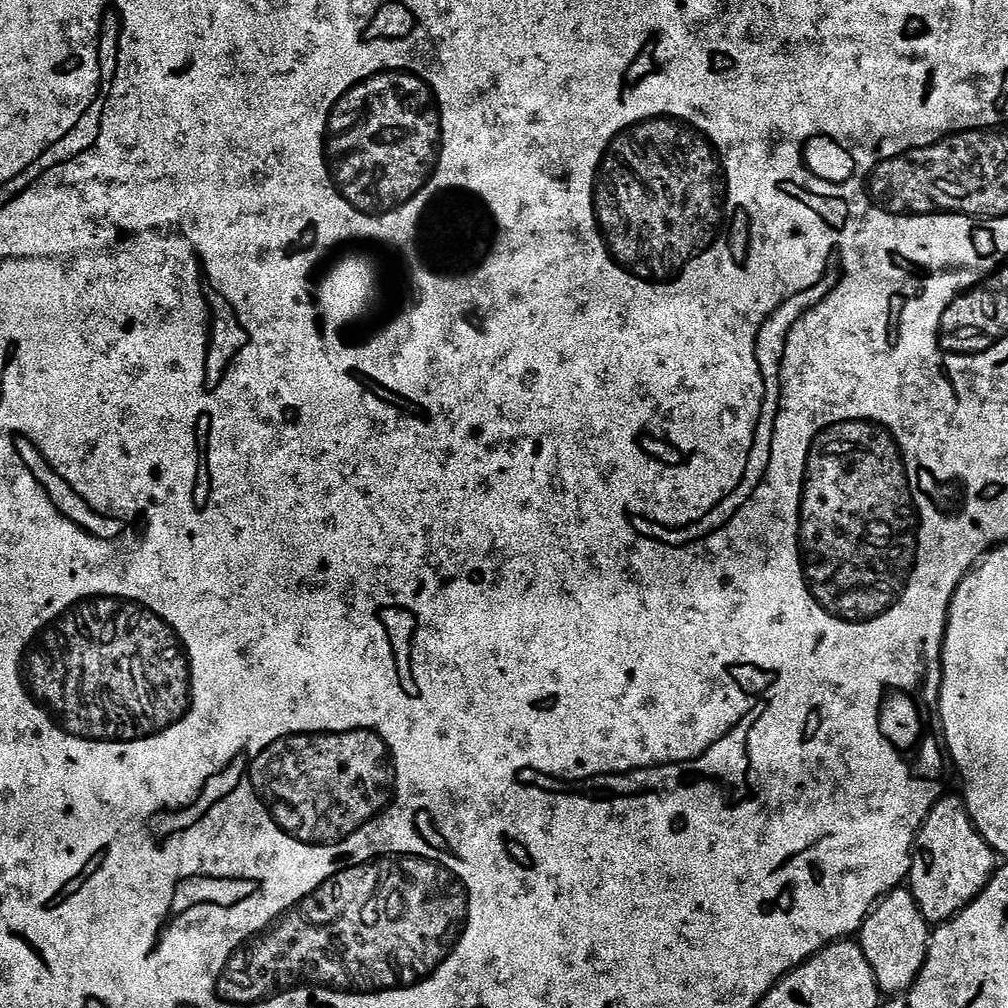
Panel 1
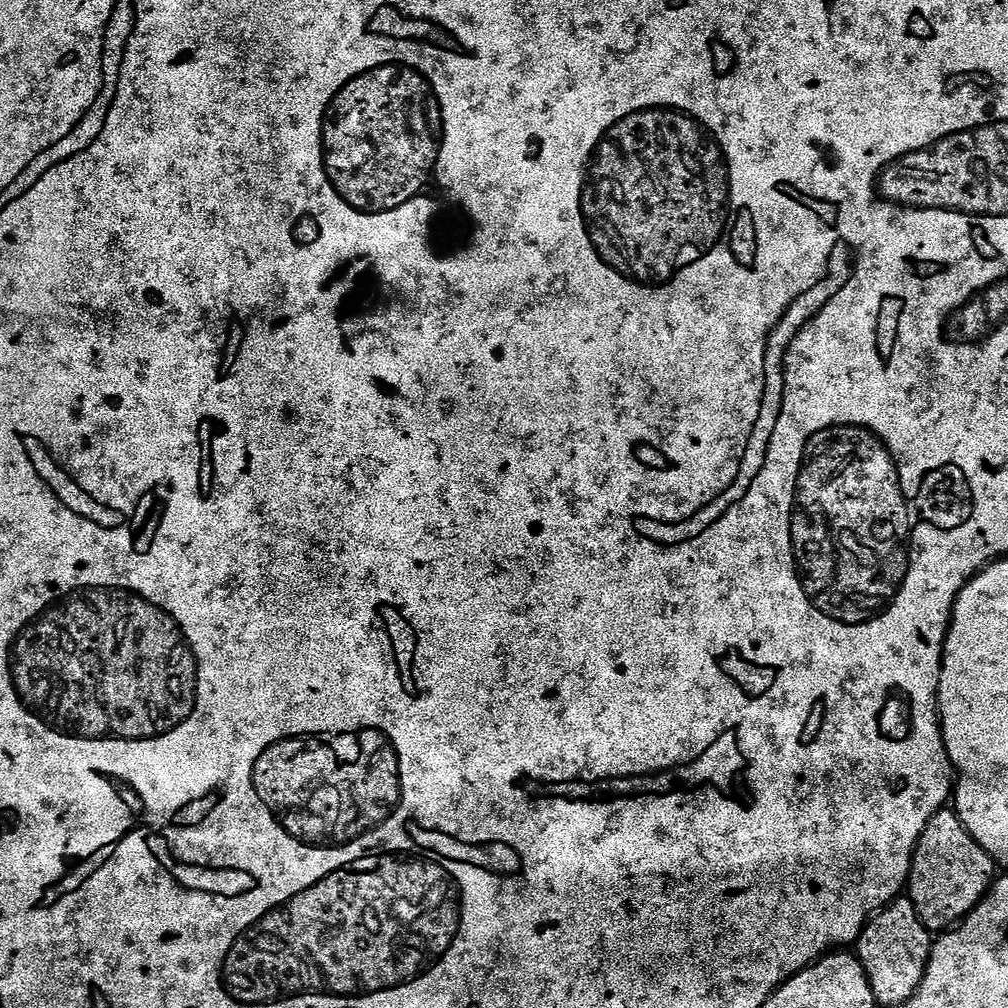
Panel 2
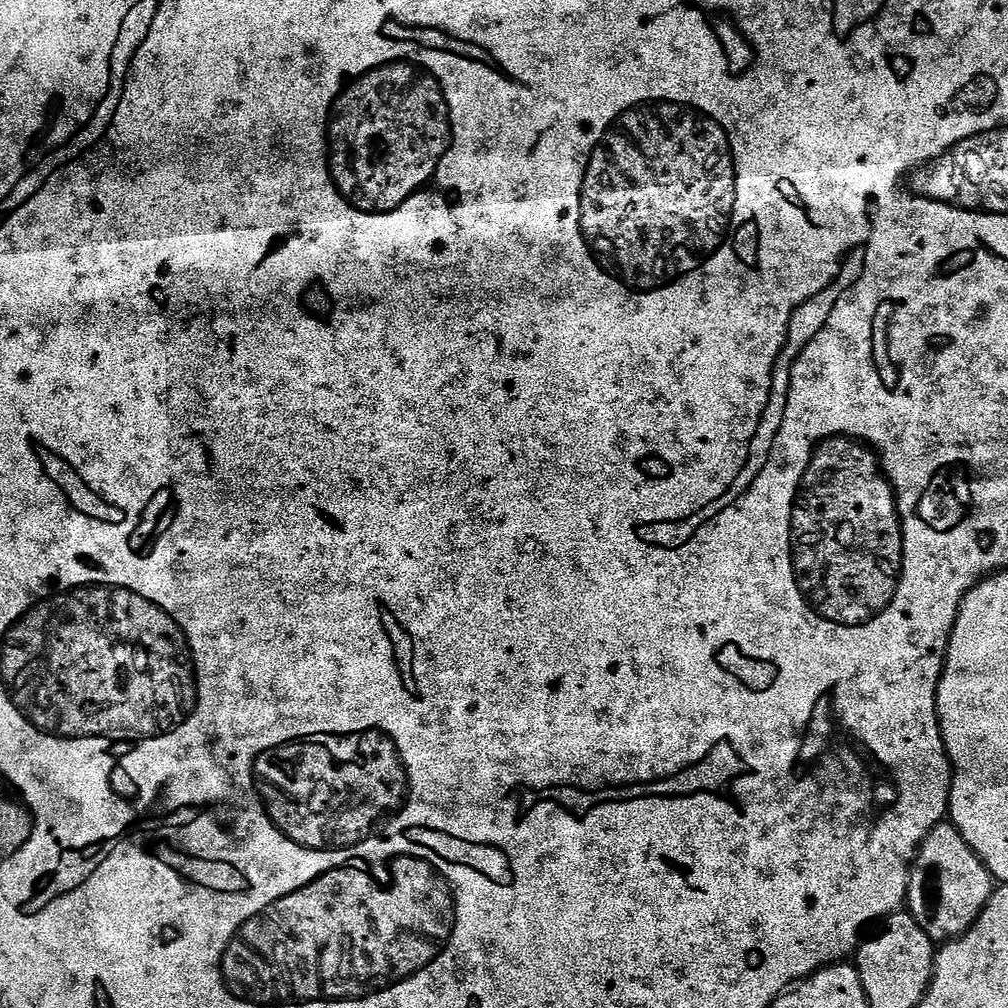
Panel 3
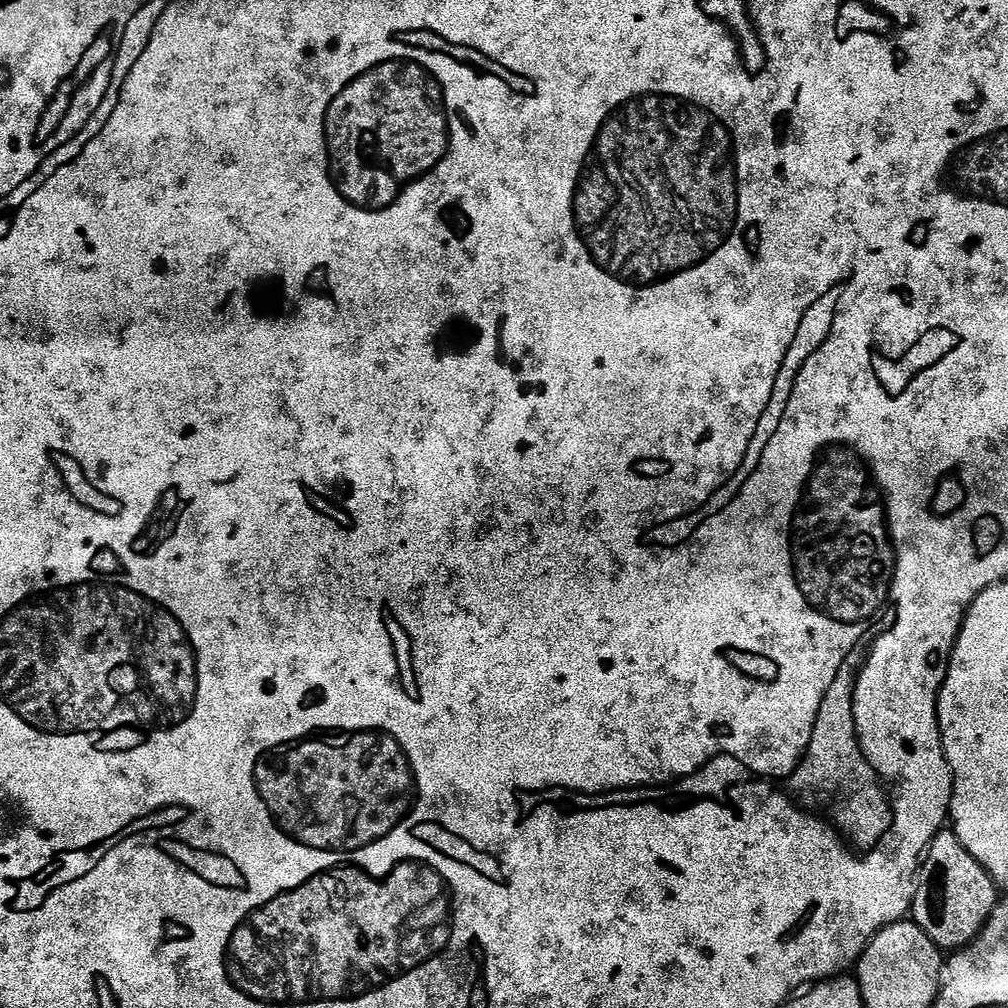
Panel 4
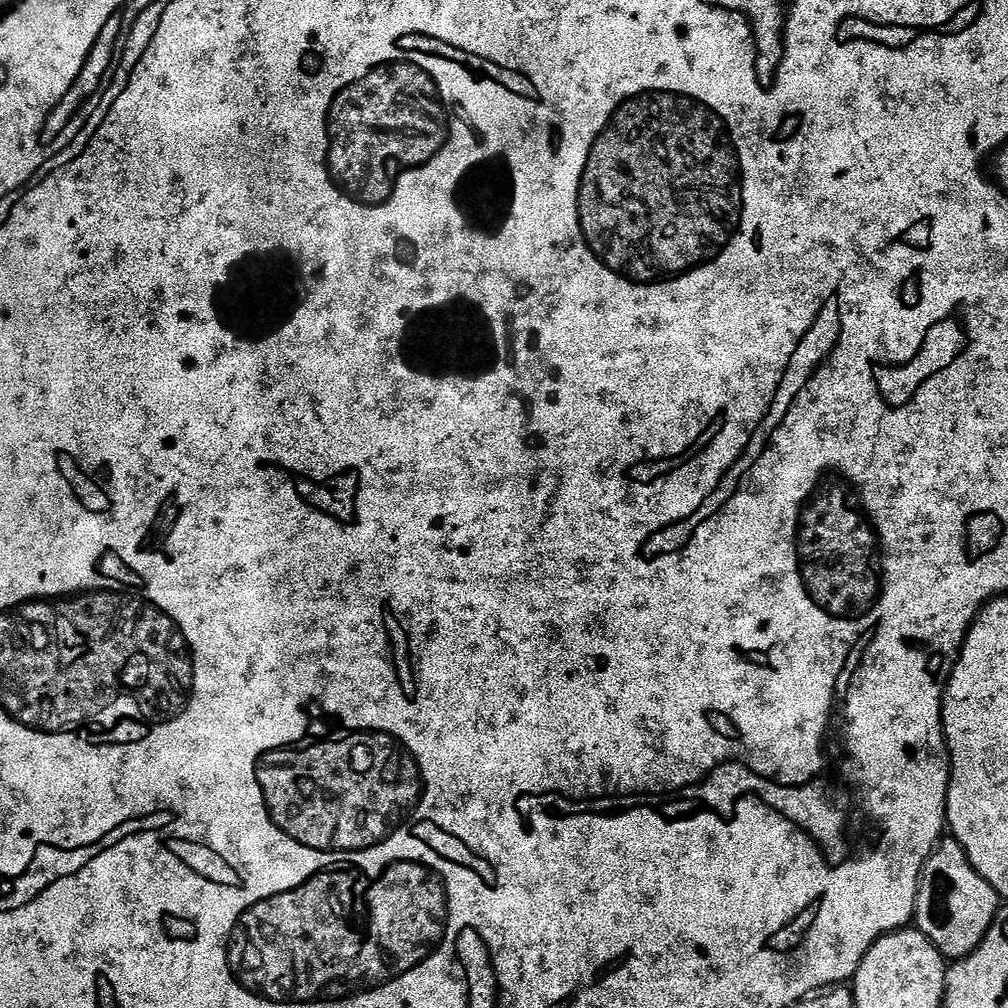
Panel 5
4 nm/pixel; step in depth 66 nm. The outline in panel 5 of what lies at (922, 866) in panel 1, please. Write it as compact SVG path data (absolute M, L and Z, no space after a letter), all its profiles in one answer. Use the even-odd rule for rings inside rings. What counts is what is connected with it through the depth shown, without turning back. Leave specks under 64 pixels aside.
M941 839L928 856L920 875L920 889L916 895L915 927L940 951L941 956L955 962L969 956L986 938L996 913L1002 907L1002 898L974 870L966 850L958 841Z

